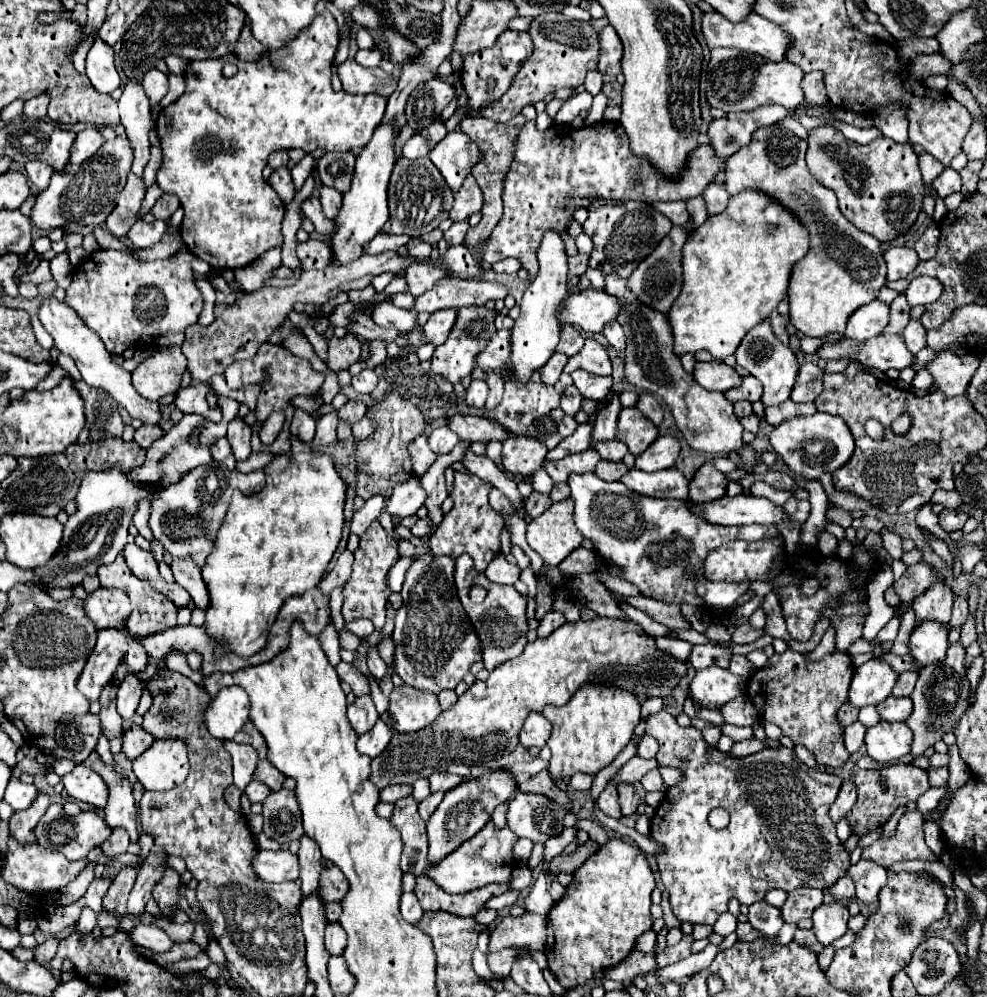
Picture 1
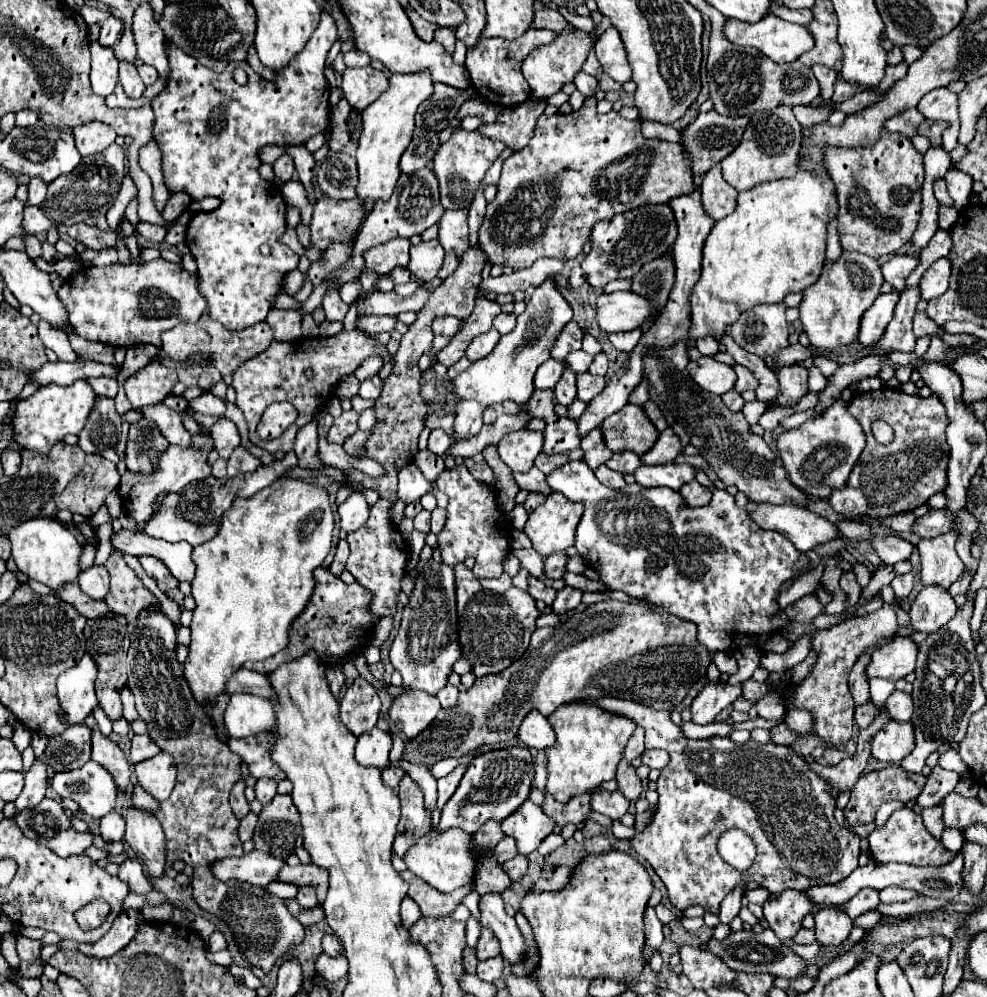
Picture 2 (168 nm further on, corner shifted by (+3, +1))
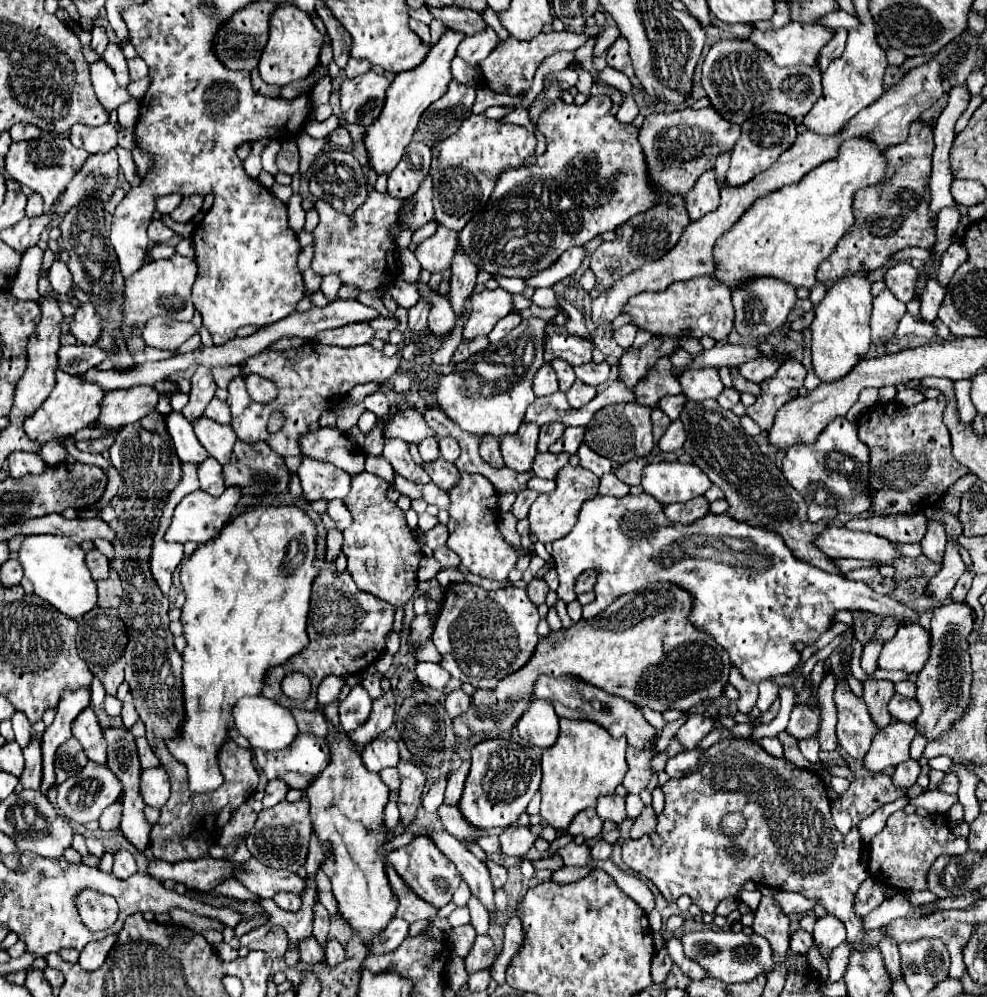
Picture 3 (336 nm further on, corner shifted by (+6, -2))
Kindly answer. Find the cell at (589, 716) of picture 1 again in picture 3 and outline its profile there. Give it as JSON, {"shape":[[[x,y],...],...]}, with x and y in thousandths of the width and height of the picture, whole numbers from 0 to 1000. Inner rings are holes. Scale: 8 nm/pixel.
{"shape":[[[568,721],[568,735],[560,749],[550,753],[550,785],[548,785],[548,813],[546,817],[564,834],[570,834],[576,829],[581,819],[597,809],[605,807],[607,797],[621,797],[625,787],[629,787],[633,775],[635,775],[635,763],[633,763],[633,751],[635,741],[623,741],[609,727],[601,727],[599,723],[579,723]]]}

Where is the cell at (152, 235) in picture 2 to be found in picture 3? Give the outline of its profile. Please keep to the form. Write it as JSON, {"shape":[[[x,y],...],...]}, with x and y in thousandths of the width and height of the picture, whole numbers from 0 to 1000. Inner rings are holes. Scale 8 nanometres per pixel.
{"shape":[[[157,220],[151,226],[151,240],[153,240],[153,244],[169,244],[173,238],[175,238],[175,232],[163,220]]]}

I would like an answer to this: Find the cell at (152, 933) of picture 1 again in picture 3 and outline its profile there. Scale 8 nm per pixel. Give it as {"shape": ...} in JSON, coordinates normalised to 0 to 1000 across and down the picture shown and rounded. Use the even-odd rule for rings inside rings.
{"shape":[[[106,940],[106,942],[102,942],[102,944],[90,946],[90,948],[82,954],[82,958],[80,958],[80,968],[82,968],[86,974],[96,974],[96,972],[100,972],[100,970],[104,968],[104,964],[106,964],[110,952],[114,950],[117,942],[119,942],[119,940]]]}

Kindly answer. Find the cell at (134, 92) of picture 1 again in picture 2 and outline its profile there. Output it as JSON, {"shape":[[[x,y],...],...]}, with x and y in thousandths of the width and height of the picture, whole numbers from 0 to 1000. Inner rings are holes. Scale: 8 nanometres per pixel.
{"shape":[[[122,62],[122,82],[124,82],[124,88],[128,92],[130,98],[142,98],[146,94],[146,82],[142,80],[140,72],[138,72],[138,66],[136,64],[130,64],[130,62]]]}

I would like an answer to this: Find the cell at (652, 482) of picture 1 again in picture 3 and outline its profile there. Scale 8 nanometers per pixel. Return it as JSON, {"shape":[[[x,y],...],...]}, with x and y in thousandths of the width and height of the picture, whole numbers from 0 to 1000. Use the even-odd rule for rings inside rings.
{"shape":[[[668,462],[651,470],[649,486],[653,494],[664,498],[670,507],[678,507],[714,496],[722,484],[704,464]]]}

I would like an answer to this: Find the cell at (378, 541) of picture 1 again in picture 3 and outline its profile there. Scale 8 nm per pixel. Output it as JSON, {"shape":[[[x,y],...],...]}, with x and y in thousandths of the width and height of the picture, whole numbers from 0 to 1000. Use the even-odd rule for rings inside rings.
{"shape":[[[364,474],[356,480],[356,492],[348,501],[358,515],[358,527],[348,533],[348,555],[352,557],[352,573],[364,591],[396,605],[410,609],[422,593],[422,571],[431,559],[422,535],[412,527],[410,515],[392,501],[392,484],[378,474]]]}

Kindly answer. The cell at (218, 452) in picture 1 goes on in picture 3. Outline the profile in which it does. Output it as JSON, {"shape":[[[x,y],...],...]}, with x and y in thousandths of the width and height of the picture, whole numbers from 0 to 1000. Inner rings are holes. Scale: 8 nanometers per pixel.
{"shape":[[[212,458],[210,462],[206,462],[200,468],[200,476],[202,476],[202,490],[204,492],[210,492],[216,498],[222,498],[228,492],[224,466],[220,462],[216,462],[216,458]]]}

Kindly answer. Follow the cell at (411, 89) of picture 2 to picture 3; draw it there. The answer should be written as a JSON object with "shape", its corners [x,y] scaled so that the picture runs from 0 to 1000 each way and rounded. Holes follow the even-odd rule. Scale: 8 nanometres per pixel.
{"shape":[[[453,29],[447,39],[435,49],[431,61],[416,71],[408,71],[400,77],[400,81],[392,89],[392,101],[386,111],[386,117],[370,131],[370,147],[374,155],[374,165],[380,168],[382,174],[396,174],[398,168],[406,161],[412,145],[416,143],[416,135],[422,129],[427,113],[443,101],[455,87],[457,77],[457,59],[463,55],[465,43],[471,39],[471,33]]]}

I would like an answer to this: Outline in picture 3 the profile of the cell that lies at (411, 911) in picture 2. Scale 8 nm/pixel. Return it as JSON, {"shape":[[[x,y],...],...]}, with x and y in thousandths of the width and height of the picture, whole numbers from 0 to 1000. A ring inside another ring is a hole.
{"shape":[[[398,920],[394,924],[394,928],[382,940],[378,940],[376,956],[378,958],[390,958],[390,956],[402,952],[406,948],[406,944],[412,940],[412,932],[414,932],[412,924],[406,924],[402,920]]]}

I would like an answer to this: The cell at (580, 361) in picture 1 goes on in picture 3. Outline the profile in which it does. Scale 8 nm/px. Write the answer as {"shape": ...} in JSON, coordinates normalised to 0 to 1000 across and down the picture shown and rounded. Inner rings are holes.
{"shape":[[[595,364],[595,366],[583,368],[585,380],[589,380],[599,388],[607,388],[609,384],[613,384],[617,380],[617,372],[619,372],[617,364]]]}

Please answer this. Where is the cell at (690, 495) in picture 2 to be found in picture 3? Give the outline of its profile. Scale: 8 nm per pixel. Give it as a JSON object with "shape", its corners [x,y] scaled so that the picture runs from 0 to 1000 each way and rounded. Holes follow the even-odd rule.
{"shape":[[[704,498],[702,503],[694,503],[694,505],[682,505],[674,509],[674,519],[682,525],[690,525],[690,527],[700,527],[704,525],[708,519],[714,519],[714,515],[718,513],[718,505],[714,498]]]}

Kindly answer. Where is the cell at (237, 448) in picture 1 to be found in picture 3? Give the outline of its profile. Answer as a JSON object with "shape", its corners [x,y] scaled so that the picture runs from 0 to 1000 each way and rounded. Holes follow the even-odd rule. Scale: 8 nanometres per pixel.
{"shape":[[[202,418],[196,424],[196,432],[198,432],[202,444],[210,450],[210,454],[214,458],[218,458],[224,466],[228,466],[232,462],[234,450],[240,442],[240,436],[236,434],[234,426],[224,426],[210,418]]]}

